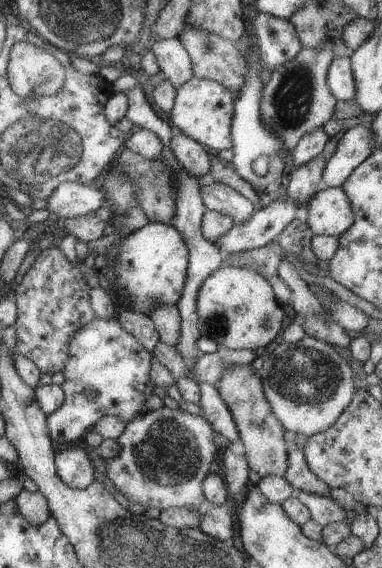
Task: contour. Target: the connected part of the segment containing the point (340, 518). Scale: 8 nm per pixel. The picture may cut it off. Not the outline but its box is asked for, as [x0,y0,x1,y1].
[294,490,348,527]

